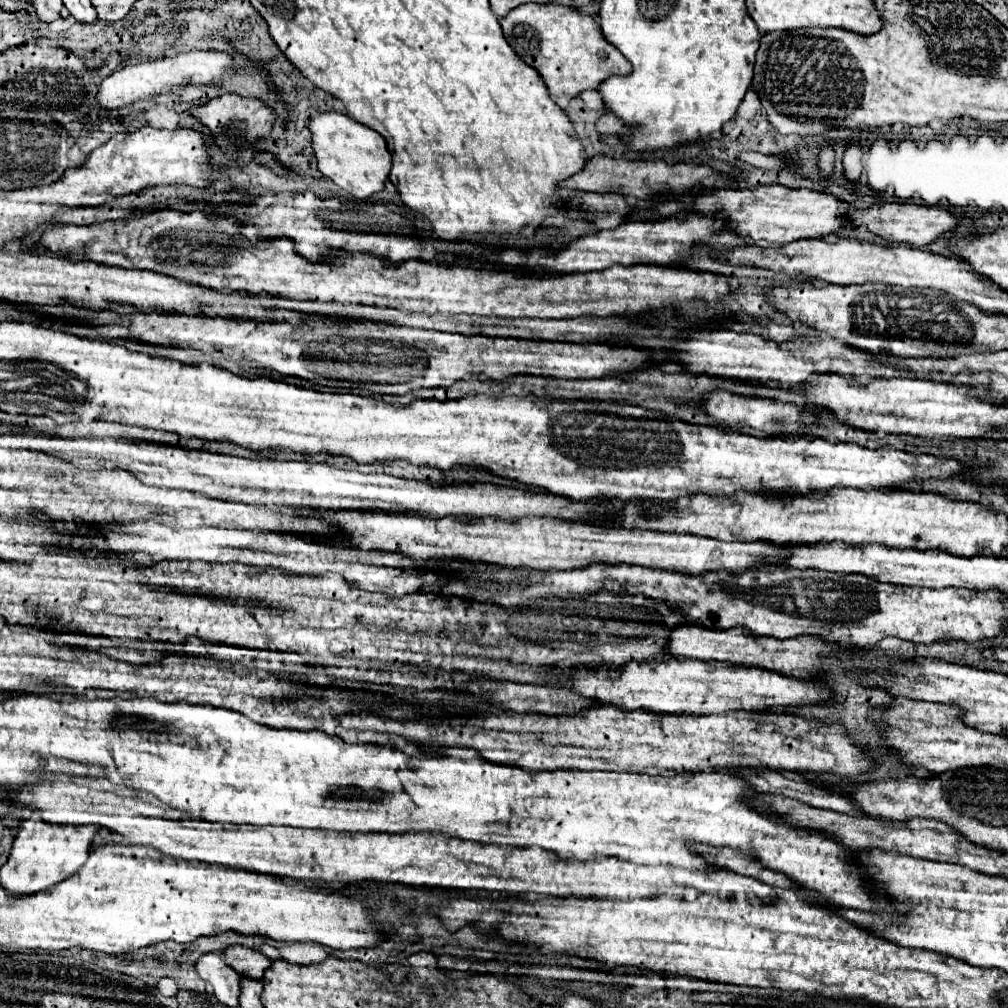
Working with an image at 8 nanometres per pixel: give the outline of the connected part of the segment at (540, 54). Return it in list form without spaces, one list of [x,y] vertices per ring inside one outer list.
[[[521,5],[503,17],[501,27],[507,43],[527,65],[539,71],[553,97],[577,97],[585,89],[599,89],[599,85],[611,75],[629,75],[633,71],[631,63],[619,53],[619,49],[605,41],[595,19],[567,5]]]

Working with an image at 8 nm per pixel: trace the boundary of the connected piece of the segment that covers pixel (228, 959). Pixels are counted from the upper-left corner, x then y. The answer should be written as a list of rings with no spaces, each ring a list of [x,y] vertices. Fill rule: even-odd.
[[[231,945],[231,949],[225,949],[221,957],[241,977],[247,977],[247,979],[253,979],[253,981],[261,981],[263,973],[271,965],[269,957],[265,957],[263,953],[259,953],[255,949],[247,949],[247,947],[241,947],[241,945]]]

